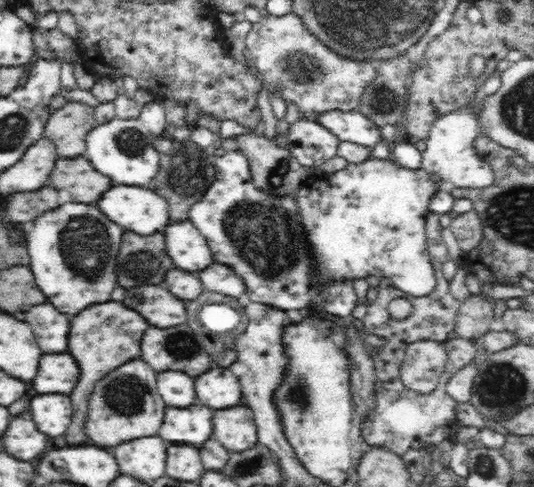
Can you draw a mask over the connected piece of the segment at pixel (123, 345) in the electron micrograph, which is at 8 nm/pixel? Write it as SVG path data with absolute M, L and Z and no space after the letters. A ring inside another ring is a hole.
M107 302L107 304L95 304L93 308L87 308L85 312L81 312L81 316L73 318L71 324L71 338L69 338L69 352L73 356L77 356L81 368L83 368L83 376L81 376L81 384L77 388L77 392L73 392L73 406L75 406L75 416L73 416L73 424L69 424L69 428L63 432L63 440L67 446L77 446L77 444L85 444L87 432L85 432L85 420L87 420L87 398L93 394L95 384L105 378L111 370L115 370L117 366L135 360L137 356L141 356L141 336L145 334L145 330L149 328L149 322L133 308L121 304L121 302Z

